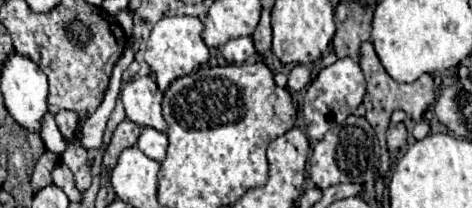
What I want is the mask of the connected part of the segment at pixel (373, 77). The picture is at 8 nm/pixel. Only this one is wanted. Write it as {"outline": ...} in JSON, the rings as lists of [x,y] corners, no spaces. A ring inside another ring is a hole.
{"outline":[[[364,42],[362,48],[360,48],[360,68],[364,70],[364,76],[366,76],[367,90],[366,99],[370,100],[373,106],[373,113],[366,113],[365,118],[370,125],[376,130],[376,135],[382,146],[382,158],[380,158],[380,174],[388,170],[388,150],[386,150],[386,128],[388,128],[388,122],[390,122],[390,116],[394,110],[404,110],[414,122],[418,122],[416,118],[422,118],[422,114],[426,112],[428,108],[428,102],[432,104],[434,102],[434,80],[430,74],[424,74],[420,76],[414,84],[398,84],[394,82],[388,72],[384,70],[384,66],[380,64],[376,52],[374,52],[374,46],[370,42]]]}

